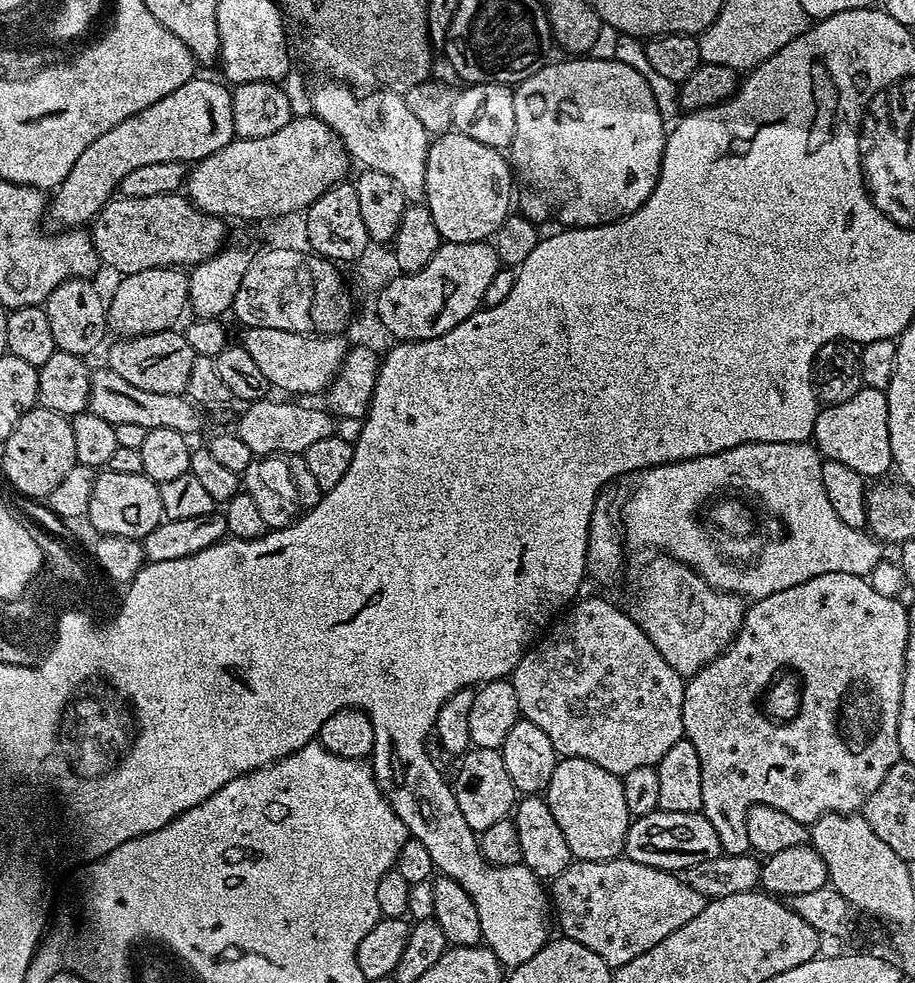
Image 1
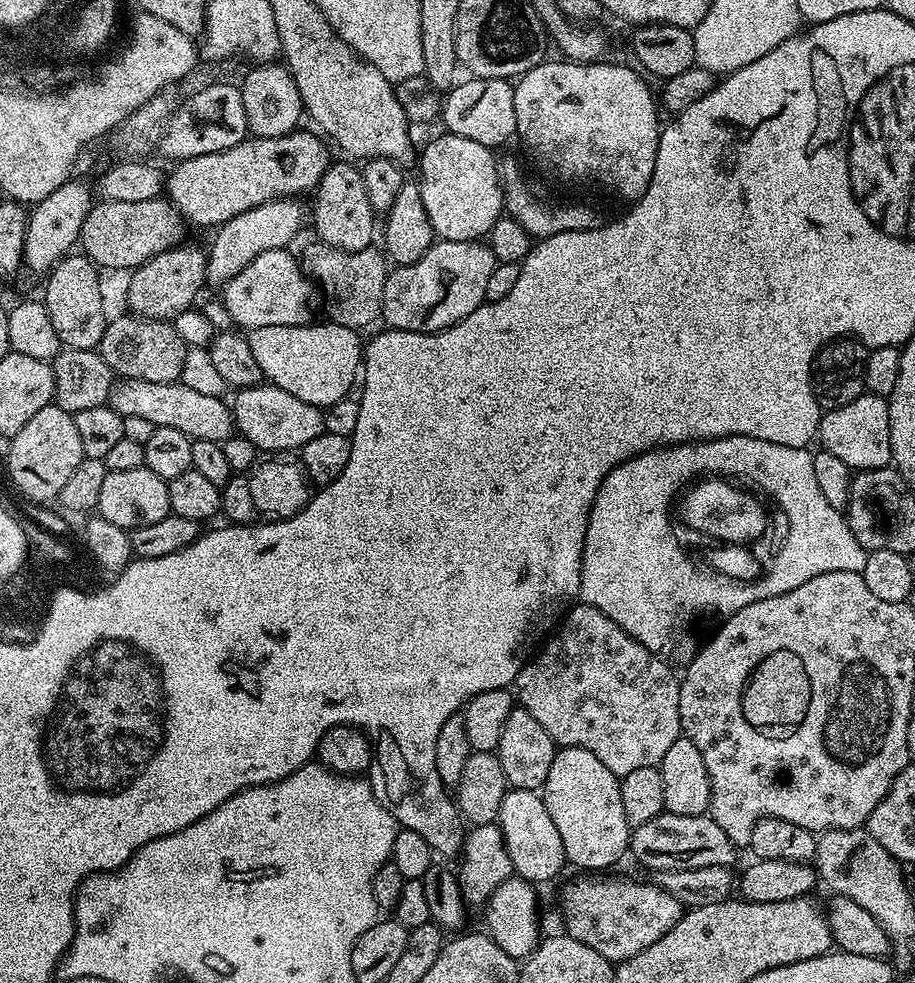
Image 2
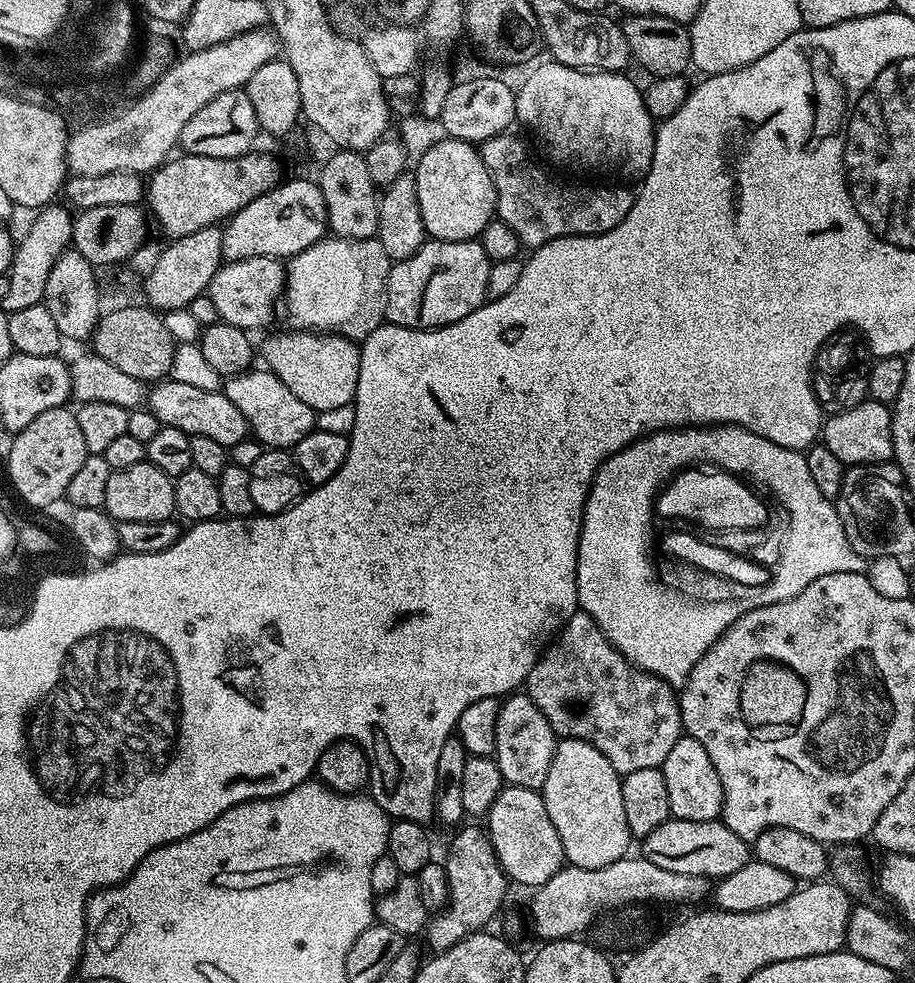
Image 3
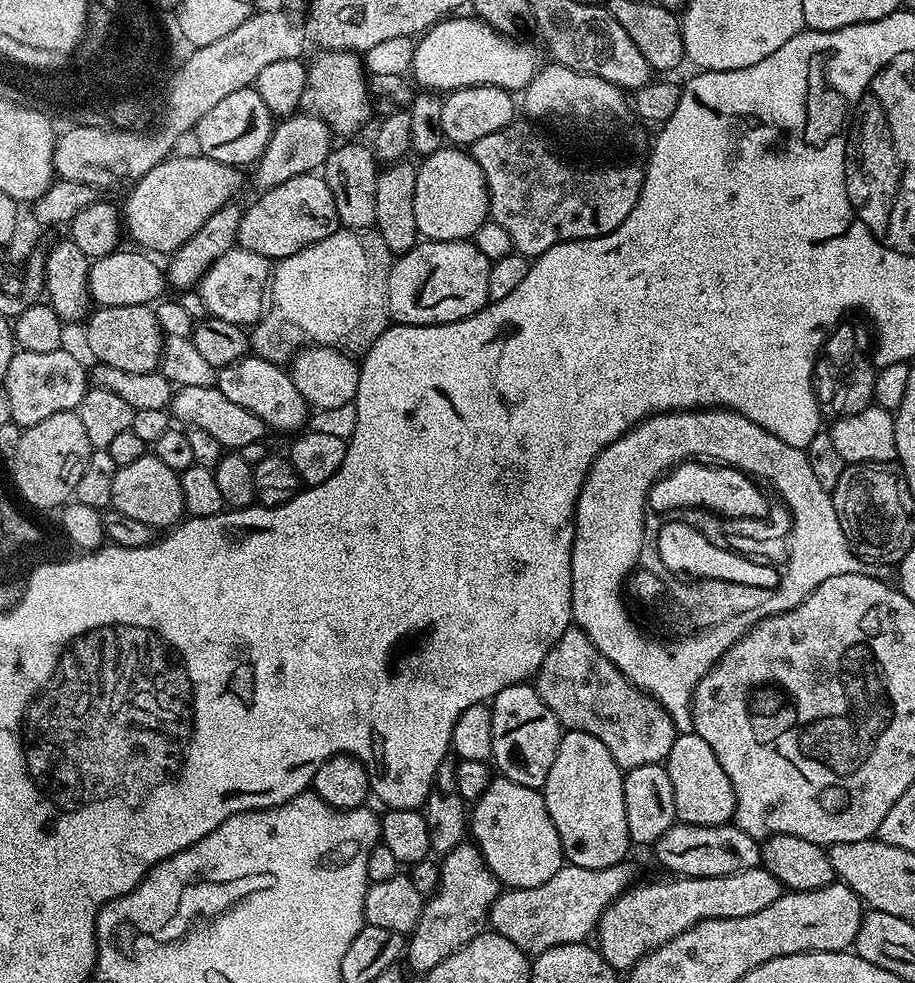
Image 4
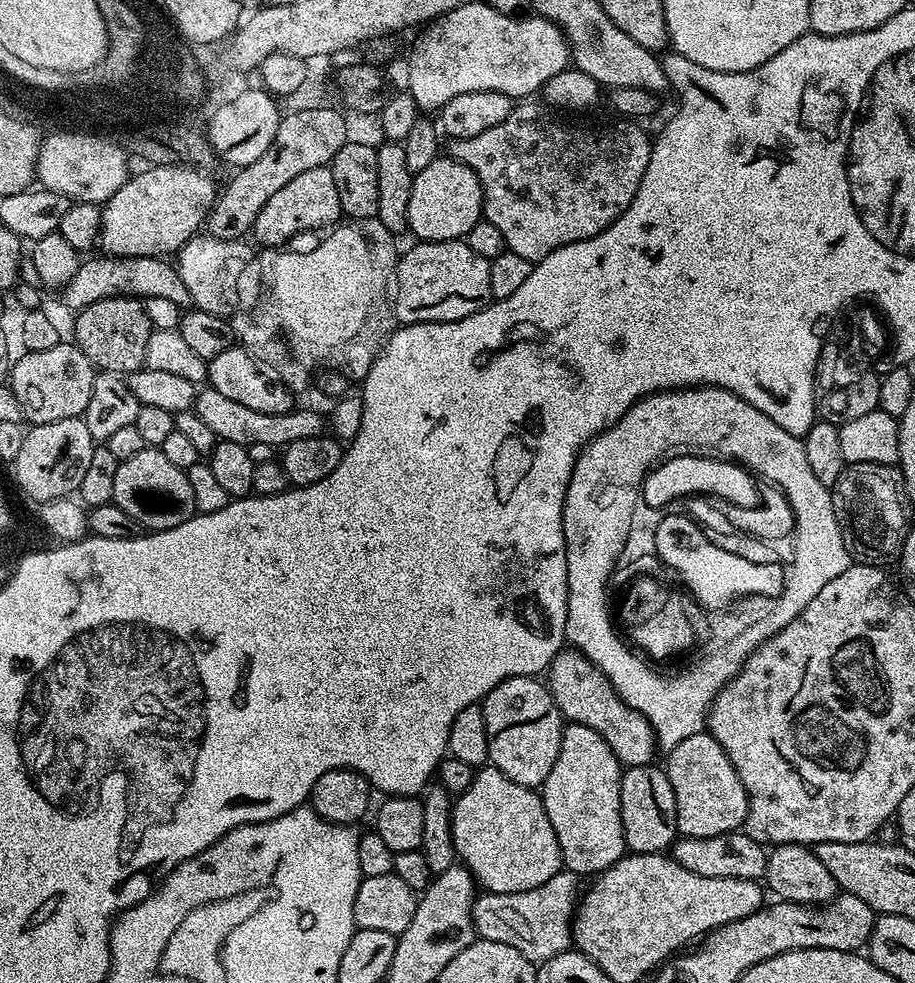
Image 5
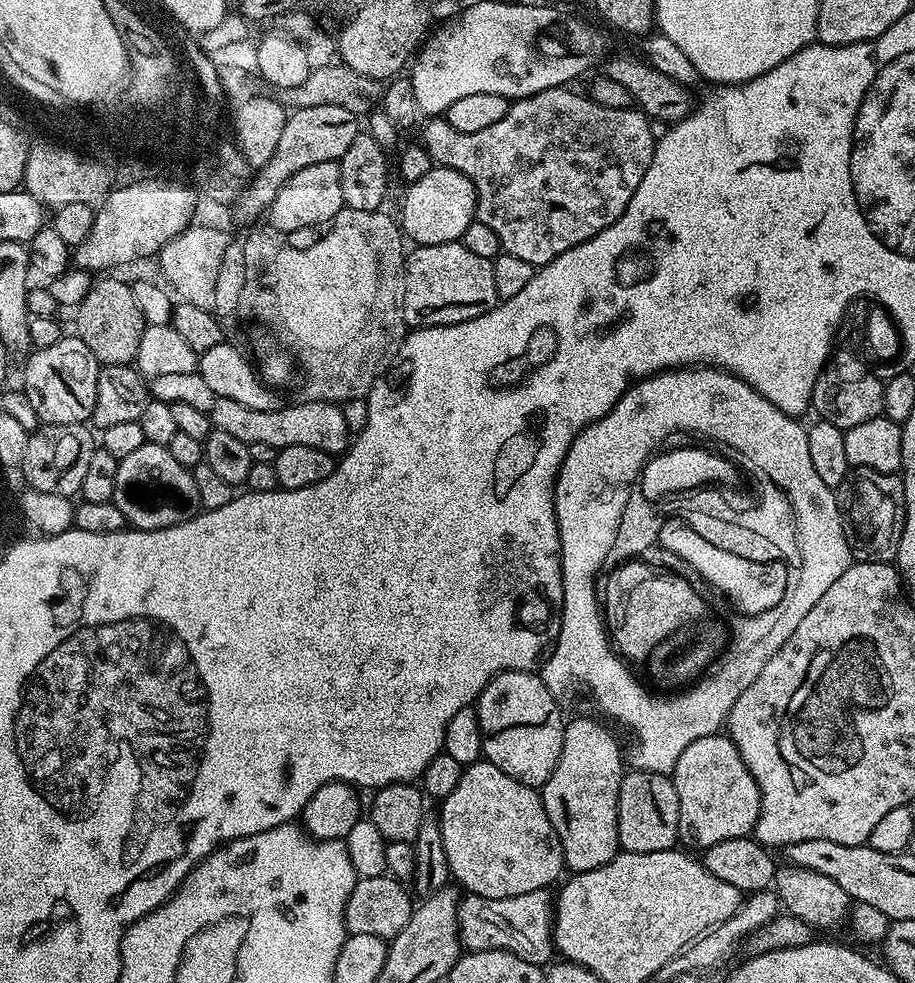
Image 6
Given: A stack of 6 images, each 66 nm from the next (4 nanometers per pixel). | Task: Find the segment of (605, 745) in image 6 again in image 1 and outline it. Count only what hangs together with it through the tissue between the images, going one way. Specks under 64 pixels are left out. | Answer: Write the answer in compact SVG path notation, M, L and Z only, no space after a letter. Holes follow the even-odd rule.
M586 758L557 759L556 769L546 789L546 799L566 846L578 860L602 862L617 859L624 852L624 839L628 837L630 817L626 798L622 794L622 779L586 762Z

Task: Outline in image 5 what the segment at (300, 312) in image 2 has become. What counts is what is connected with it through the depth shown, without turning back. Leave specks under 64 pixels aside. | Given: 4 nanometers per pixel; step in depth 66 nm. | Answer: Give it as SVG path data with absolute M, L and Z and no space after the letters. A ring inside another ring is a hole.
M197 234L180 249L178 259L177 274L192 295L193 305L202 312L228 314L237 307L236 295L244 288L244 264L253 263L254 252L240 240L218 240L211 234Z

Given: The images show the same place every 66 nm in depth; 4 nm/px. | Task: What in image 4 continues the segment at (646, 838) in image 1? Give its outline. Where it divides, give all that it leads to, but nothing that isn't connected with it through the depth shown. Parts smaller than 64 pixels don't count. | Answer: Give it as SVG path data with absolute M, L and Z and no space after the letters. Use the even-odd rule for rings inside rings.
M677 822L670 830L666 830L666 834L662 834L662 838L658 838L658 842L654 845L654 852L656 852L657 862L662 867L669 868L672 871L669 873L676 876L725 876L761 867L760 846L761 841L746 834L732 822L718 826L694 826Z

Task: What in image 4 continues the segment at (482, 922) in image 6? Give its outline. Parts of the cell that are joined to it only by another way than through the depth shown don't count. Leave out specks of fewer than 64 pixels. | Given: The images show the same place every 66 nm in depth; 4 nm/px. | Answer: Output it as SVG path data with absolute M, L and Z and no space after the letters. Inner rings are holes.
M625 862L602 870L586 870L565 863L558 874L554 874L550 882L542 882L542 886L501 891L488 911L487 923L491 931L502 938L510 938L514 946L529 954L539 954L563 944L585 943L595 933L605 910L633 887L637 877L630 864Z

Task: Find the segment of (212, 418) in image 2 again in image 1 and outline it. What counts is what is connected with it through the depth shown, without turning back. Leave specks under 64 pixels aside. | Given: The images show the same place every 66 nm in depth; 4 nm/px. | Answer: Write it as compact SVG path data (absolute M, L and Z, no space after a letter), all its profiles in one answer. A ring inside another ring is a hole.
M107 366L92 372L87 411L98 414L98 418L106 418L106 422L115 425L131 422L149 429L169 428L185 434L193 434L200 428L201 409L187 395L153 394L150 390L141 390L139 386L126 382L126 378L114 374Z

